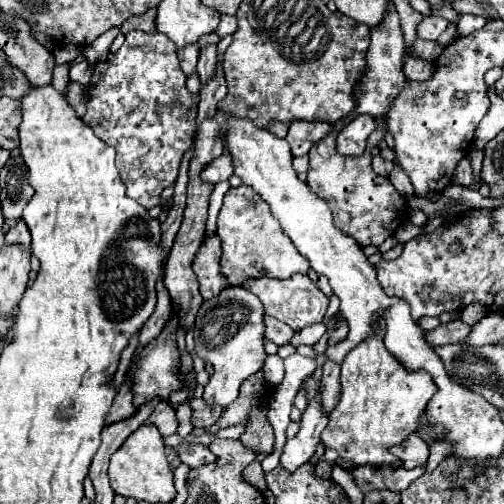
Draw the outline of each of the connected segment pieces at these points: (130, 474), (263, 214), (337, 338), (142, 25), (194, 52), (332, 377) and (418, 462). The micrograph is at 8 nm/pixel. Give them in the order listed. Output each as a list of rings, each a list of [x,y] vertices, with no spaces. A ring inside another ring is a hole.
[[[141,425],[133,437],[117,449],[111,457],[109,465],[109,479],[115,493],[125,497],[135,497],[137,501],[149,501],[149,503],[161,503],[161,501],[173,501],[175,497],[175,485],[173,485],[173,471],[169,469],[169,463],[165,459],[165,445],[159,429],[155,425]]]
[[[245,185],[231,187],[227,191],[217,219],[217,235],[223,245],[221,273],[229,279],[229,285],[239,285],[247,277],[289,279],[293,273],[309,273],[309,261],[305,261],[289,237],[285,237],[269,205],[261,201],[259,193]]]
[[[339,313],[333,315],[331,319],[327,319],[327,321],[325,321],[325,327],[327,327],[327,333],[329,333],[329,345],[341,343],[341,341],[347,337],[347,331],[349,331],[347,321],[341,319]]]
[[[155,9],[145,11],[139,17],[129,17],[129,21],[125,21],[120,27],[123,35],[129,33],[131,29],[139,29],[139,31],[153,31],[155,29]]]
[[[189,45],[189,47],[183,47],[179,49],[179,61],[181,61],[181,69],[187,77],[191,77],[195,73],[195,67],[197,67],[197,59],[199,59],[199,47],[197,45]]]
[[[327,361],[323,365],[323,387],[325,387],[325,393],[323,393],[321,405],[323,405],[325,413],[331,413],[331,409],[337,403],[337,397],[339,397],[339,363]]]
[[[409,435],[399,447],[399,451],[395,451],[395,455],[403,461],[405,469],[413,469],[413,467],[423,467],[427,463],[429,457],[429,445],[417,435]]]

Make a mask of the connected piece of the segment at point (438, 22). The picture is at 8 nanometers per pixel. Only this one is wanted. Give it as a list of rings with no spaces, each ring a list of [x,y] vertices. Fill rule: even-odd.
[[[431,15],[431,17],[423,17],[423,21],[419,23],[417,27],[417,35],[425,41],[437,41],[437,37],[445,31],[447,27],[447,19],[443,17],[437,17],[437,15]]]

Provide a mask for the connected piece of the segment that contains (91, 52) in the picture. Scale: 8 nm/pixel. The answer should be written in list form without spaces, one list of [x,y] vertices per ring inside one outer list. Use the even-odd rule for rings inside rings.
[[[113,27],[113,29],[105,31],[103,35],[99,35],[99,37],[93,41],[93,45],[89,45],[89,47],[85,49],[85,55],[87,55],[87,59],[89,59],[91,65],[97,63],[97,61],[103,61],[103,59],[109,55],[109,45],[111,45],[113,39],[117,37],[117,35],[115,35],[115,29],[117,29],[117,35],[119,35],[119,27]]]

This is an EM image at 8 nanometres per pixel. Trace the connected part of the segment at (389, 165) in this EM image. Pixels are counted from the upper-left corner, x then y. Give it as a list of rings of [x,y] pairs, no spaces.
[[[377,155],[372,158],[372,167],[378,175],[388,177],[393,170],[394,164],[390,161],[385,161],[380,155]]]

